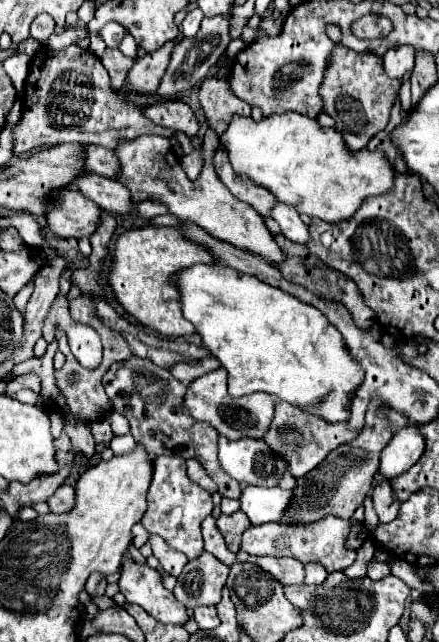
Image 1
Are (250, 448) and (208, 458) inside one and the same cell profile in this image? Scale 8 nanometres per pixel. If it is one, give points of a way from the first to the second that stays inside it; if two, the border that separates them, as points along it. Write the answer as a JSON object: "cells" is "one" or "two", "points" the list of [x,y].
{"cells":"two","points":[[221,436],[219,438],[217,454],[221,468],[224,468],[224,471],[233,480],[236,480],[243,486]]}

